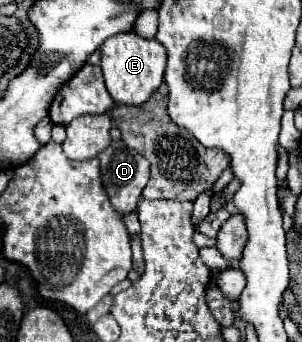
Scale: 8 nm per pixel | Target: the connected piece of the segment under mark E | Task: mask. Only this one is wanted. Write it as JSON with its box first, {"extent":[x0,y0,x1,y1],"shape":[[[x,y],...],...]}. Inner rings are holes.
{"extent":[102,33,166,105],"shape":[[[120,33],[102,45],[102,61],[106,89],[118,105],[142,105],[164,81],[166,49],[156,39],[144,39],[136,33]]]}

